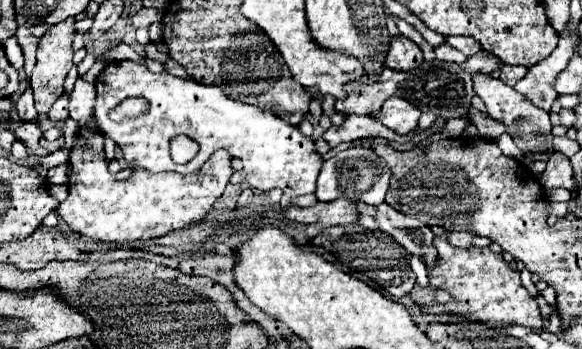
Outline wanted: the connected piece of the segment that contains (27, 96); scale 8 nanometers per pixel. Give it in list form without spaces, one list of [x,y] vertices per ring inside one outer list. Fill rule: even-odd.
[[[30,86],[22,92],[20,100],[16,102],[16,110],[18,110],[18,112],[16,112],[16,118],[18,118],[18,120],[26,120],[26,122],[30,122],[30,120],[36,120],[36,118],[38,118],[36,108],[34,108],[32,88],[30,88]]]

